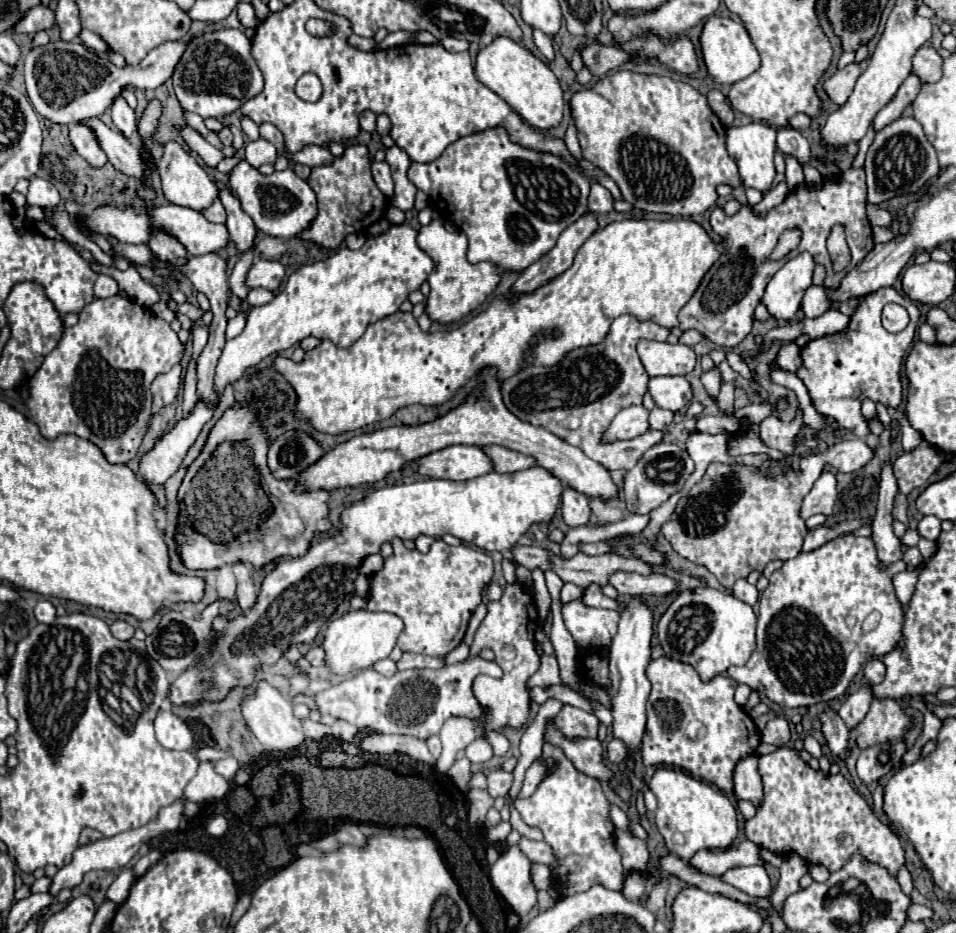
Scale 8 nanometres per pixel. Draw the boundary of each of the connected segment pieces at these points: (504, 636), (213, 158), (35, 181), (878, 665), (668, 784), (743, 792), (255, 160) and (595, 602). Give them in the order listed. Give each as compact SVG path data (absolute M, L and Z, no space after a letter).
M516 582L512 586L504 588L504 594L498 602L488 604L488 614L480 622L474 642L470 646L470 656L478 656L480 650L490 648L496 654L498 666L504 670L504 676L500 680L490 678L490 676L478 676L474 688L476 700L488 708L488 724L492 728L522 728L528 720L530 714L530 696L528 696L528 686L526 680L538 670L540 658L536 654L536 642L534 642L534 630L536 630L536 606L534 598Z
M184 128L182 130L182 138L184 142L190 146L190 150L194 150L208 166L216 166L222 160L222 152L214 146L210 146L198 132L194 132L192 128Z
M32 178L30 180L30 190L28 190L26 198L28 198L28 204L36 204L40 208L58 206L62 202L54 184L48 182L48 180L42 180L42 178Z
M874 658L864 666L864 678L870 684L880 684L880 680L884 680L884 664L880 658Z
M658 768L648 786L658 798L658 832L664 836L666 846L672 854L690 860L698 850L724 850L734 842L738 834L736 808L720 790L674 768Z
M758 756L744 758L734 772L734 794L738 800L750 800L756 808L762 806L764 788L758 774Z
M260 138L256 142L248 142L248 146L246 146L246 162L252 164L254 168L258 168L262 164L274 164L276 158L278 158L276 148L264 138Z
M590 584L590 586L584 590L584 604L594 606L594 608L612 608L612 610L618 610L618 608L620 608L616 600L606 598L606 596L600 592L600 586L598 586L598 584Z

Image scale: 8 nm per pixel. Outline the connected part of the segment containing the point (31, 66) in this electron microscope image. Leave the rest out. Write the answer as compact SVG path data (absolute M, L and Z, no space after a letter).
M56 40L46 46L36 46L24 60L28 98L38 114L58 124L72 124L88 116L100 116L128 86L140 90L162 86L172 76L184 48L186 46L180 42L160 44L160 48L154 48L140 64L118 68L106 56L94 54L84 44Z

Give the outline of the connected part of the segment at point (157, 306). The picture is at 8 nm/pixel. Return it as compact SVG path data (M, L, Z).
M162 300L152 305L150 309L152 310L155 316L162 318L168 323L171 323L176 318L176 314L171 311L167 307L166 303Z

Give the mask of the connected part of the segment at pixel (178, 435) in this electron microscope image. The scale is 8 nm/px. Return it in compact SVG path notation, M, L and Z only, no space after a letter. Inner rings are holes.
M196 404L190 418L180 420L172 432L166 432L156 446L142 456L140 470L136 472L140 480L148 484L164 484L180 466L188 448L198 438L202 426L212 418L212 412L204 404Z

